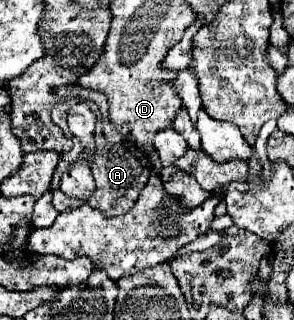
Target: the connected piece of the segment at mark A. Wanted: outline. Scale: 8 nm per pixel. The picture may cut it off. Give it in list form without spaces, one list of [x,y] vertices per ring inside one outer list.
[[[98,120],[96,124],[96,134],[94,134],[94,162],[90,164],[92,168],[92,176],[96,180],[96,192],[92,194],[92,198],[88,200],[88,204],[96,210],[100,210],[102,214],[106,214],[108,218],[114,216],[122,216],[126,214],[138,200],[142,188],[148,182],[148,176],[152,172],[150,166],[150,158],[146,154],[140,154],[140,150],[136,150],[134,142],[118,142],[118,144],[110,144],[104,136],[102,136],[102,124]]]

